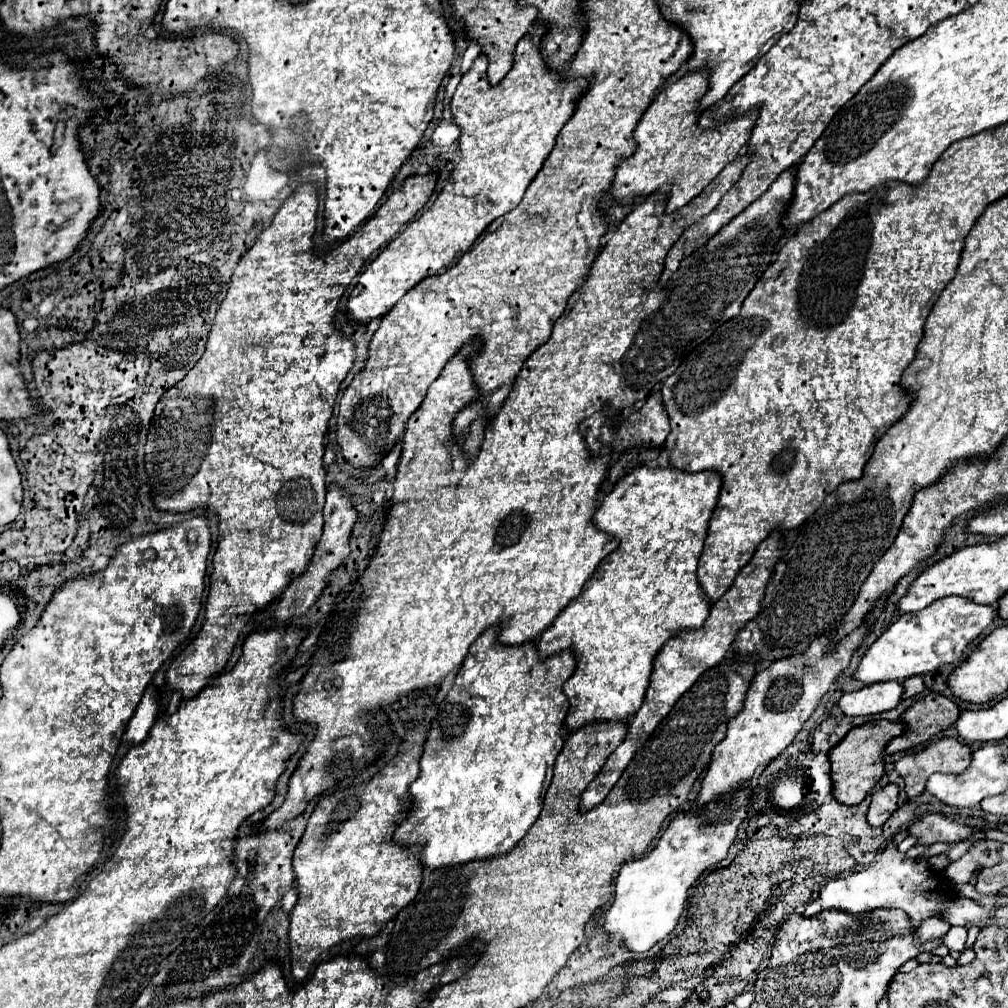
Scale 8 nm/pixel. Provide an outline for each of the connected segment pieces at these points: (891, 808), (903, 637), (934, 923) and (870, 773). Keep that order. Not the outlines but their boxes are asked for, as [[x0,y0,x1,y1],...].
[[867,784,897,828],[853,596,993,686],[915,916,951,942],[829,720,903,804]]

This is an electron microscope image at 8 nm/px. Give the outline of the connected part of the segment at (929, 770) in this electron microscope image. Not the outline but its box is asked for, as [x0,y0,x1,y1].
[895,738,971,798]

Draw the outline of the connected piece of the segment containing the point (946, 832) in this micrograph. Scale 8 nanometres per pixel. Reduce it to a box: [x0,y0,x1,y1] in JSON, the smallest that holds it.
[909,814,975,844]

